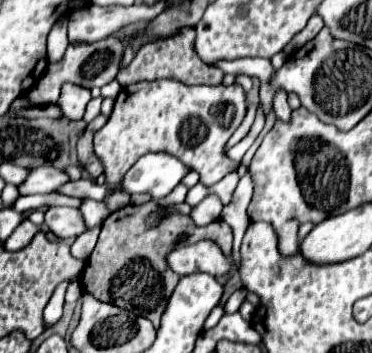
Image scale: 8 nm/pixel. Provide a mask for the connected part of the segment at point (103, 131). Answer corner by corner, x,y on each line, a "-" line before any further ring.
173,79
141,83
137,89
123,89
119,93
109,121
95,133
95,155
101,159
111,187
117,187
127,169
147,153
169,153
177,157
211,187
241,165
227,157
225,145
241,125
245,111
245,91
237,83
229,87
187,87

